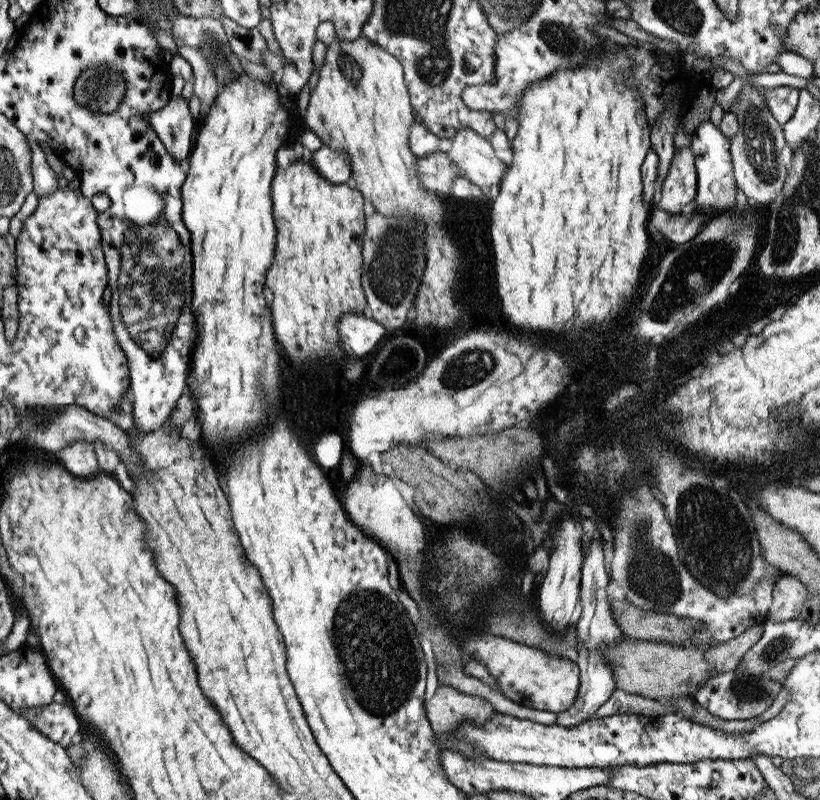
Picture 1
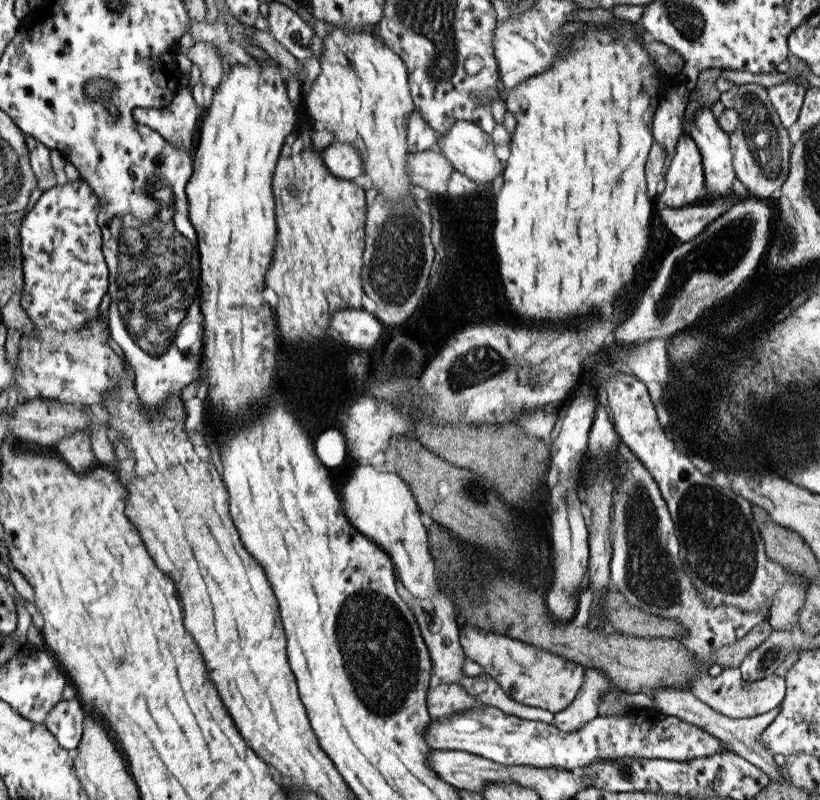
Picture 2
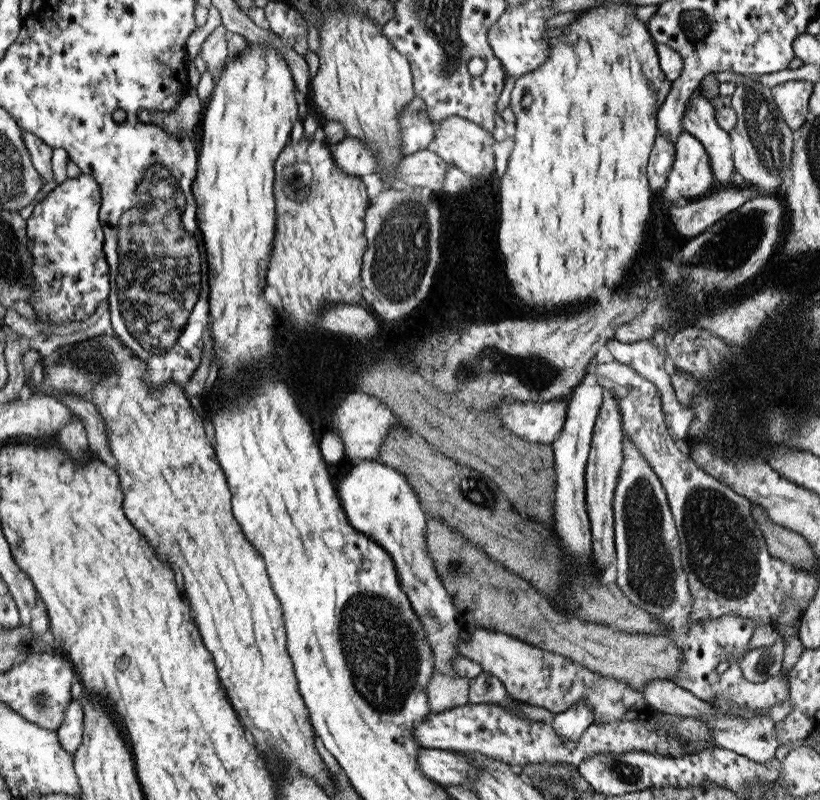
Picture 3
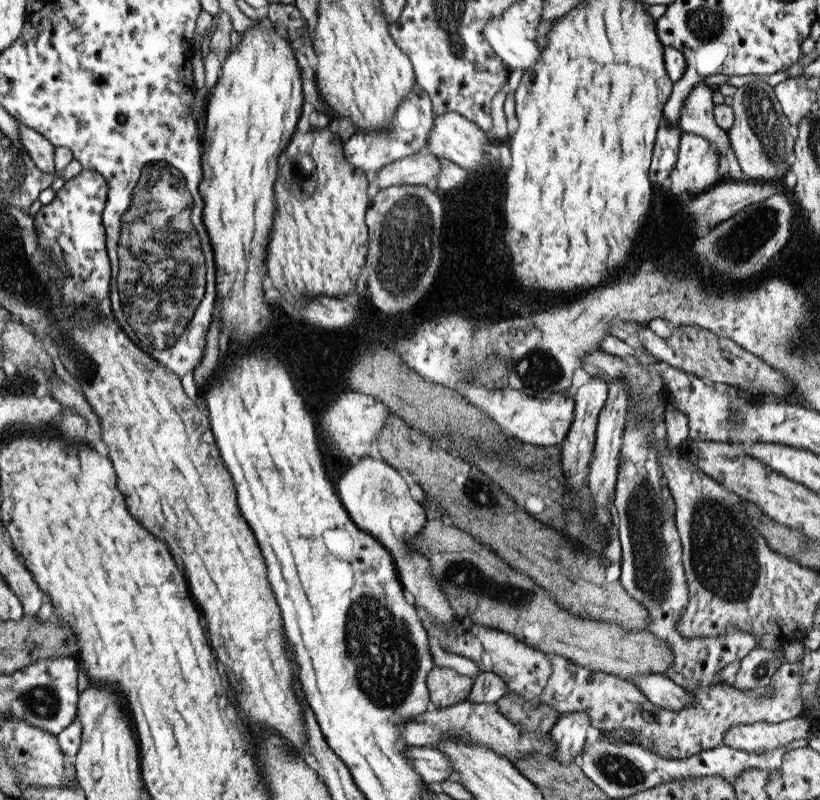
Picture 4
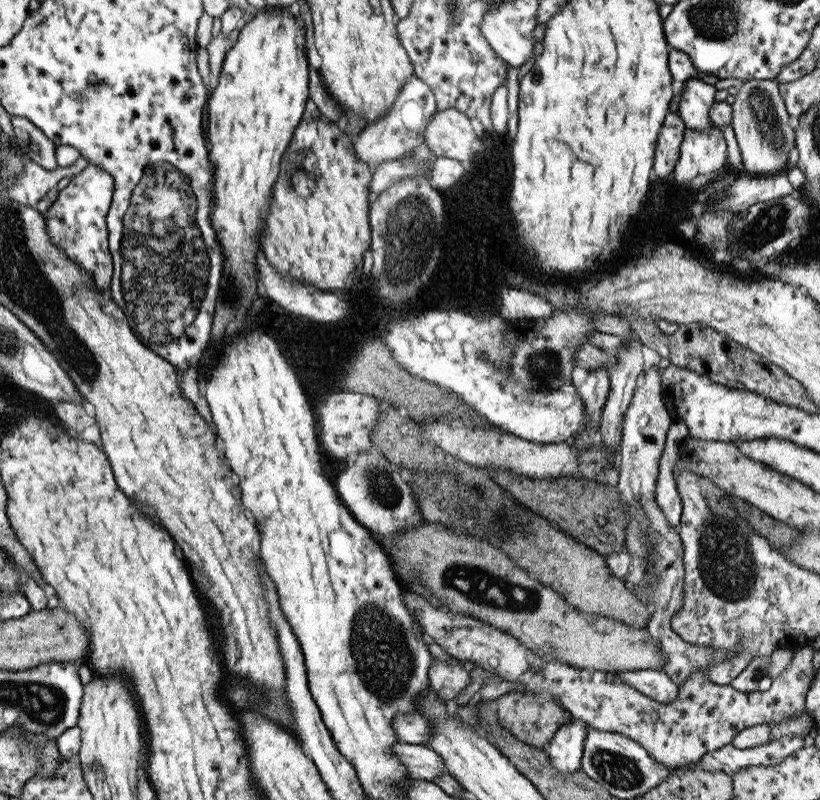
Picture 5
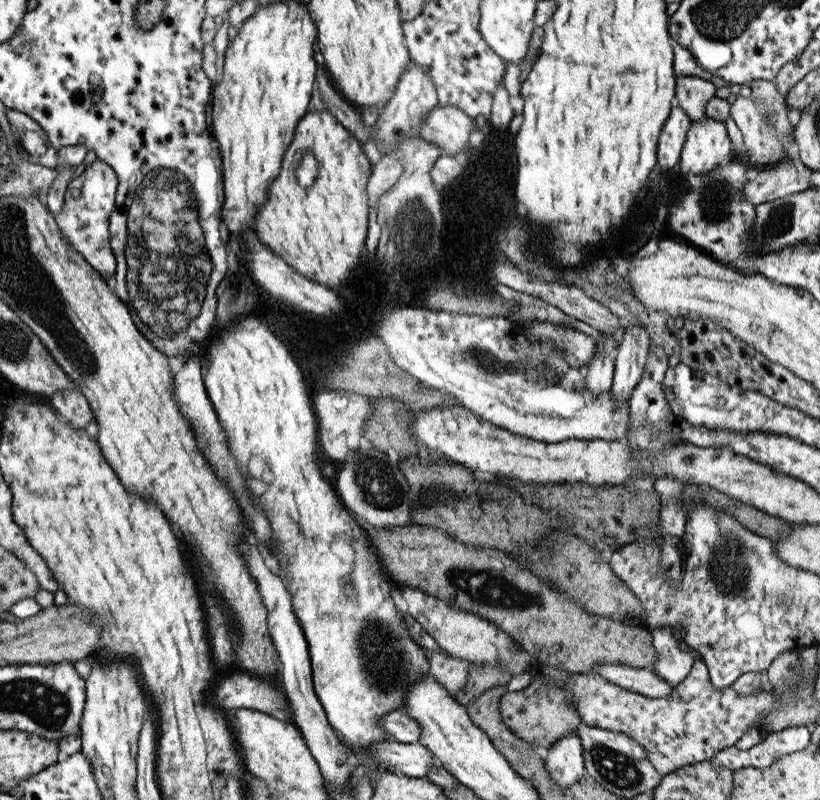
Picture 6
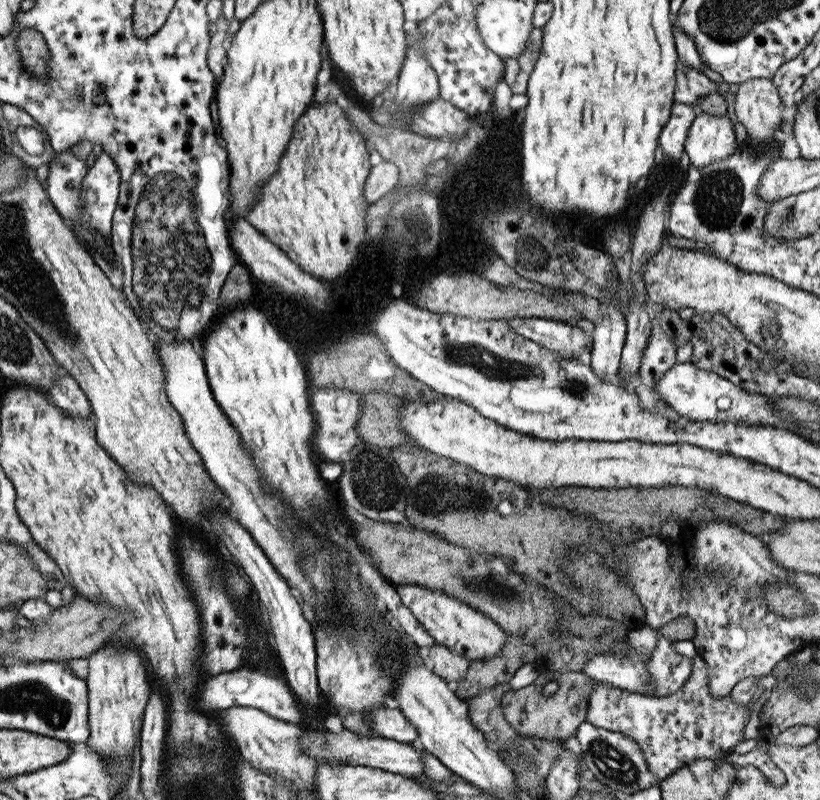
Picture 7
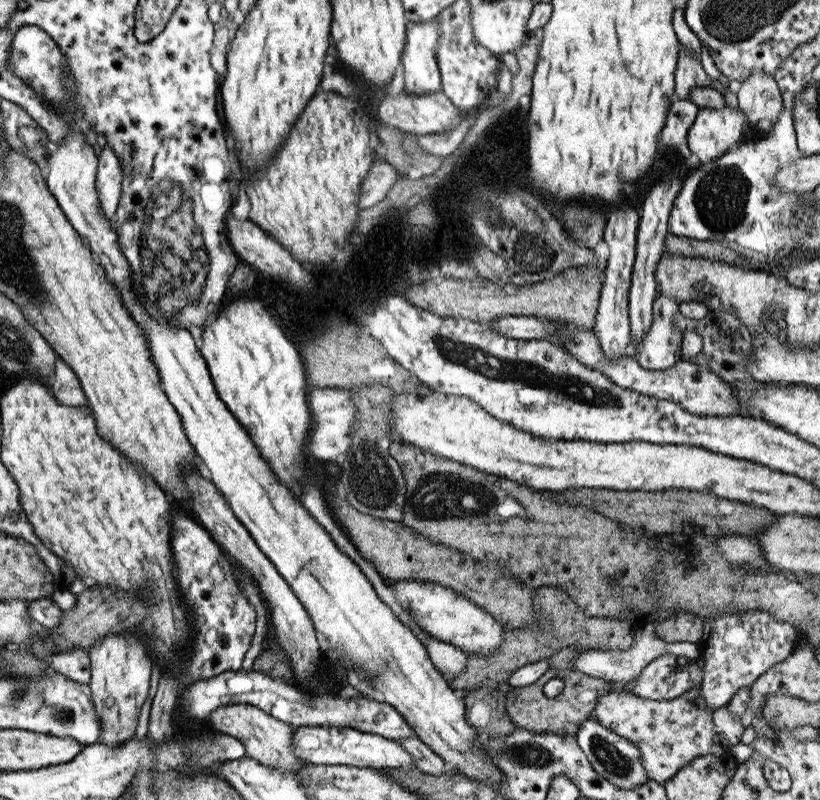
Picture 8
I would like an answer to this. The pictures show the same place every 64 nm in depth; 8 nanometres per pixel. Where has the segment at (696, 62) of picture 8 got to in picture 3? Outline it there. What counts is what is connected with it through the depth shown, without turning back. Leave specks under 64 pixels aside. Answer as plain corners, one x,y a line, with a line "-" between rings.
699,88
689,100
682,119
683,132
699,140
710,156
710,169
713,172
712,189
730,185
735,173
730,135
718,126
715,113
711,101
700,95

